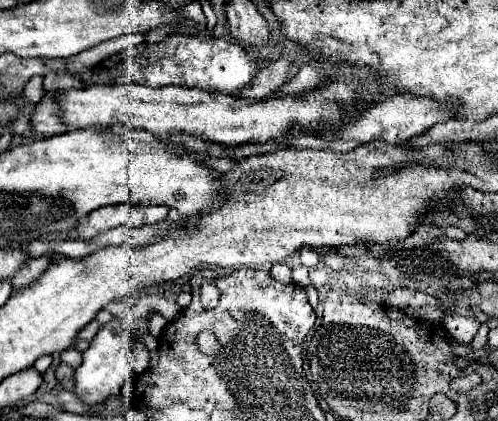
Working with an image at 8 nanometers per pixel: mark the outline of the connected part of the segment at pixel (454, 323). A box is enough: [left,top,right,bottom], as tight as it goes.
[444,314,480,344]

